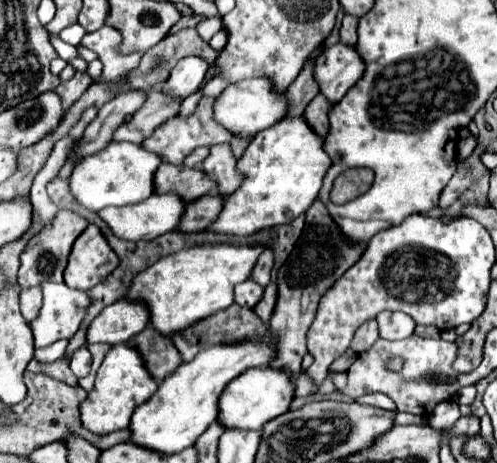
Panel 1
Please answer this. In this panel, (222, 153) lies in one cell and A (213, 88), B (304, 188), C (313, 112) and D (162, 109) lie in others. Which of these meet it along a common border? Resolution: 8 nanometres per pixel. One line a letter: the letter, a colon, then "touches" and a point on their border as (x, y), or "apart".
A: apart
B: touches (243, 178)
C: apart
D: apart

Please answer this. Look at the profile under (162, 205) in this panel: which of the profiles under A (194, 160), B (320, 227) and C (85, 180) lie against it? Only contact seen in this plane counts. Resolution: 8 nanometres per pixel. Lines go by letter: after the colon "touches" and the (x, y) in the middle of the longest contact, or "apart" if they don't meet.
A: apart
B: apart
C: touches (126, 205)

